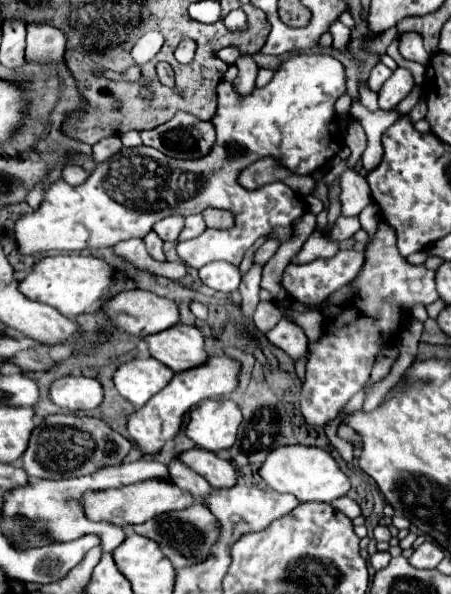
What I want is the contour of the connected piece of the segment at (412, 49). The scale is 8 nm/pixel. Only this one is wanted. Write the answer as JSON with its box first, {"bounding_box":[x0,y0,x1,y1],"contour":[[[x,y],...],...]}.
{"bounding_box":[400,32,430,64],"contour":[[[406,32],[400,36],[400,54],[406,58],[406,60],[414,60],[414,62],[420,62],[420,64],[428,64],[430,56],[428,52],[424,50],[424,40],[422,36],[418,36],[418,32]]]}

